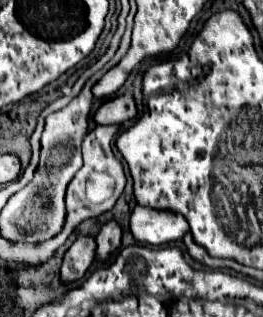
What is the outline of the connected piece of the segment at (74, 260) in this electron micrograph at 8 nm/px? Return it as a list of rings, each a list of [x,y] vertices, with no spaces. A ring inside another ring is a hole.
[[[91,236],[77,238],[71,248],[65,252],[63,266],[61,266],[61,282],[69,284],[81,280],[95,258],[95,240]]]

